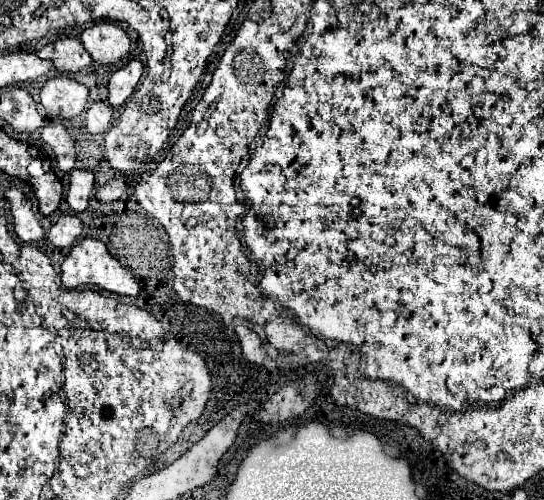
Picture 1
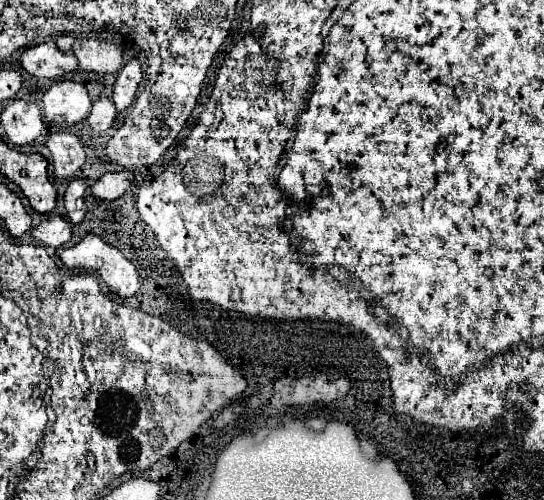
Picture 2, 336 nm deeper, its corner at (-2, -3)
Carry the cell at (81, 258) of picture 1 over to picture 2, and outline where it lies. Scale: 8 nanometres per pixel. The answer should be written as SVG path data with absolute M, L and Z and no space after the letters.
M87 234L79 244L65 248L61 260L67 268L83 268L99 274L111 292L127 298L139 290L139 274L135 266L99 236Z

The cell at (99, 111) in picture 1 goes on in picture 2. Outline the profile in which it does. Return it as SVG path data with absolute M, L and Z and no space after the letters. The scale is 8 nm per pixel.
M99 98L93 102L91 106L91 112L89 112L89 126L91 128L99 128L99 126L113 126L115 122L115 116L117 116L117 110L115 110L115 104L111 98Z

